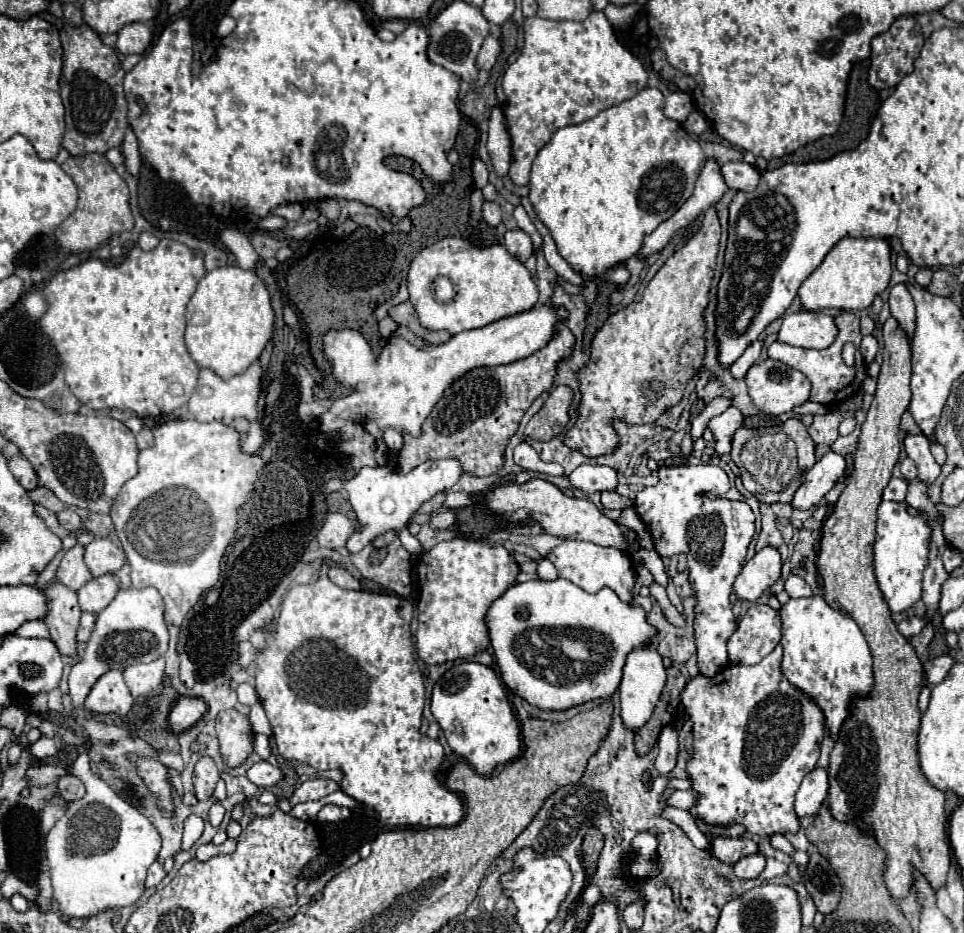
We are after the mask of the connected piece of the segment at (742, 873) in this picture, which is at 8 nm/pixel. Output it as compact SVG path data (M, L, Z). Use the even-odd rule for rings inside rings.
M754 853L740 859L734 865L734 873L738 879L754 879L764 871L764 867L766 867L766 857L762 853Z

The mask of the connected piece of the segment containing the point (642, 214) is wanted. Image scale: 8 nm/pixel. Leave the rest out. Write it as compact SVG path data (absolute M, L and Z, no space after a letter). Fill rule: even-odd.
M646 87L638 95L634 95L632 99L622 101L620 105L612 105L610 109L600 111L594 119L588 119L588 121L584 121L580 125L570 125L570 127L558 129L552 135L550 143L538 151L538 157L536 157L534 165L532 165L530 183L528 183L528 187L530 187L530 195L528 197L532 201L532 207L536 211L536 215L538 215L538 219L550 229L550 233L554 237L554 243L558 247L558 253L570 263L570 267L576 273L594 277L594 275L602 275L608 269L614 269L614 267L626 263L632 255L636 255L642 249L644 237L648 233L652 233L660 223L664 223L666 219L670 219L678 211L678 207L682 207L682 203L692 195L694 185L696 185L696 179L698 179L698 175L702 171L702 163L706 159L704 157L704 151L702 151L700 143L696 139L692 139L690 133L686 133L680 123L668 119L662 109L664 109L664 95L658 89Z

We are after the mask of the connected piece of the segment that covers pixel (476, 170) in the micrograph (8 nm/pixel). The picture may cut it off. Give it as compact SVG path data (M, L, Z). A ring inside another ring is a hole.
M474 159L474 167L472 167L472 175L474 175L474 183L478 189L482 189L488 183L488 165L482 159Z

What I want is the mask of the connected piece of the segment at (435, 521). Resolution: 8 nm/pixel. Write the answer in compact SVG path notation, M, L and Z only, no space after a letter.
M444 511L444 513L438 513L430 519L430 527L432 529L450 529L452 525L456 523L456 517L452 511Z

